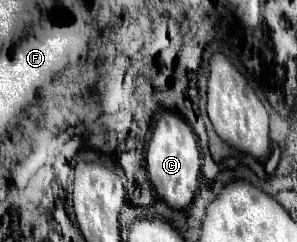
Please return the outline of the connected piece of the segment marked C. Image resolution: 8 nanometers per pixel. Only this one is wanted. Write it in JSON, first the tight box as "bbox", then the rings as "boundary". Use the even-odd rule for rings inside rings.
{"bbox":[146,111,202,209],"boundary":[[[172,111],[160,113],[146,151],[146,171],[156,195],[172,209],[186,209],[200,187],[200,169],[202,161],[192,127]]]}

